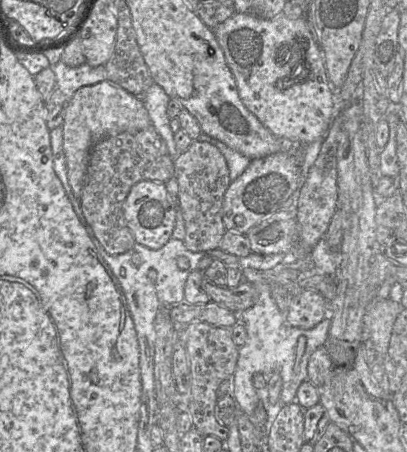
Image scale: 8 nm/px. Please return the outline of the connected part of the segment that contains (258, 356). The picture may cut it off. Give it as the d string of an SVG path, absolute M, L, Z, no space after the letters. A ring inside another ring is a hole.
M251 268L243 269L243 279L255 285L259 299L255 305L238 313L238 323L244 325L247 336L244 344L238 350L231 392L239 409L248 417L254 414L260 402L253 386L253 377L256 373L263 375L278 373L283 382L280 403L286 405L296 401L297 389L302 382L308 380L309 358L316 349L325 345L331 325L331 319L325 317L311 329L291 326L271 296L271 281L269 281L271 276L269 274L271 273L263 273L261 270Z

